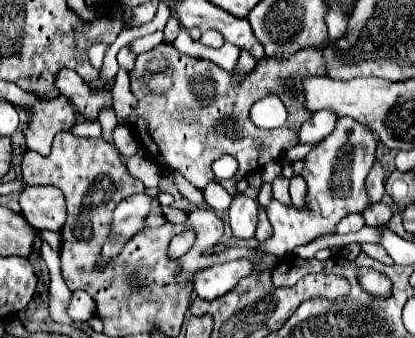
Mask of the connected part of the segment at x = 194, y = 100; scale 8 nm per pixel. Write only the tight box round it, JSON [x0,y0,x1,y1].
[123,44,323,194]

